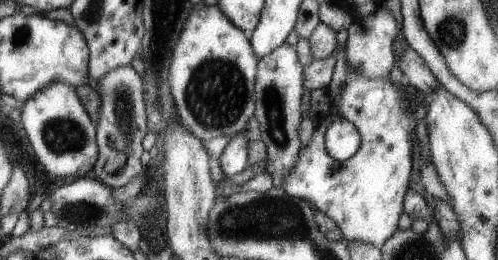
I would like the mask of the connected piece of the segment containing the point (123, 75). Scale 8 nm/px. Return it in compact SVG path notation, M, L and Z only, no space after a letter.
M120 66L110 70L97 82L102 104L98 121L98 144L101 156L92 175L110 188L125 187L141 175L142 138L148 134L146 110L142 98L142 80L132 66Z

